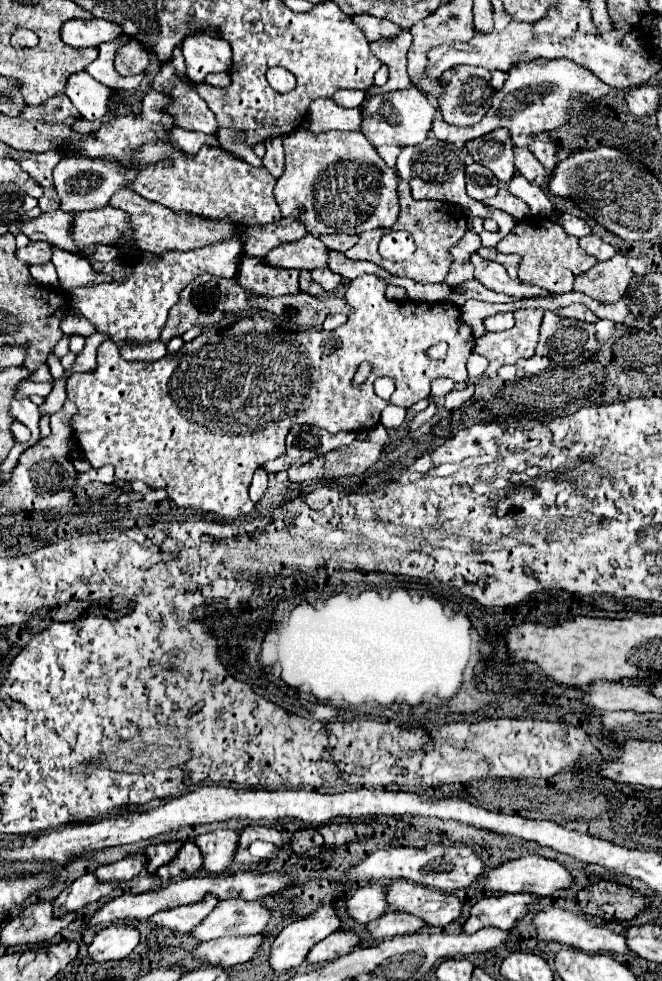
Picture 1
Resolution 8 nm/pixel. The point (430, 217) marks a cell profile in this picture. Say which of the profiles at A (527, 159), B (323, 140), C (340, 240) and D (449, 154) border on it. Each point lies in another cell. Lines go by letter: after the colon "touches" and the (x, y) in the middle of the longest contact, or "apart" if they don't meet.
A: apart
B: touches (398, 205)
C: touches (353, 245)
D: touches (432, 199)

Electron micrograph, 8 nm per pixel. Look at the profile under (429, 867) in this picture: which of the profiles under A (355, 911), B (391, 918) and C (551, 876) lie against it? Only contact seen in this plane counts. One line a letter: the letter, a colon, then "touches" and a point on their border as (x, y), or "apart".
A: touches (377, 881)
B: apart
C: touches (479, 876)

